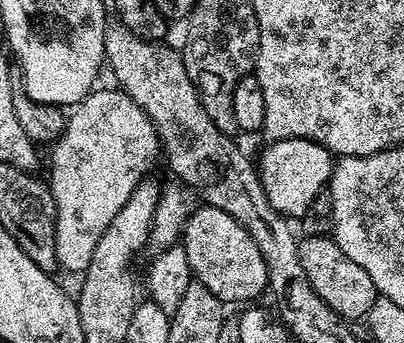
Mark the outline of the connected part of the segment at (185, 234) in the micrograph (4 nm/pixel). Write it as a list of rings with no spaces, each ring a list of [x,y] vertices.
[[[199,205],[182,226],[181,244],[188,255],[192,276],[225,305],[250,304],[267,291],[267,266],[257,241],[229,213],[216,207]]]

